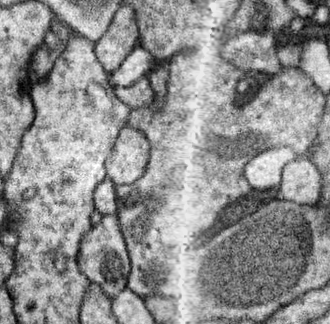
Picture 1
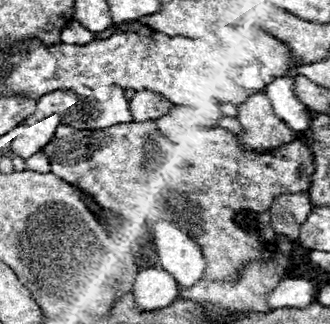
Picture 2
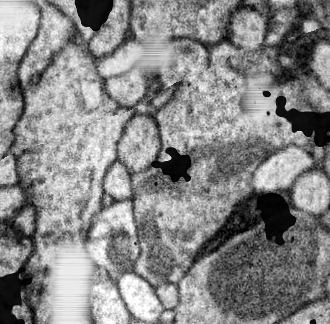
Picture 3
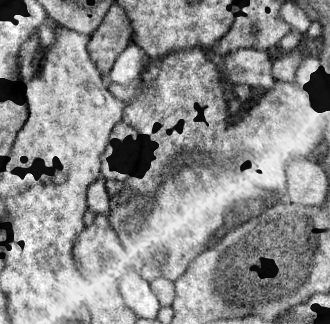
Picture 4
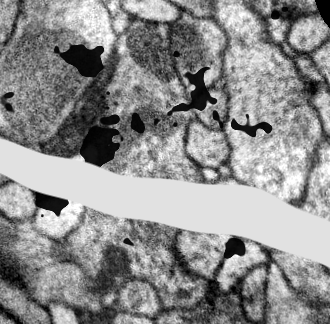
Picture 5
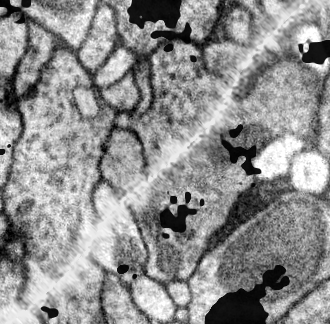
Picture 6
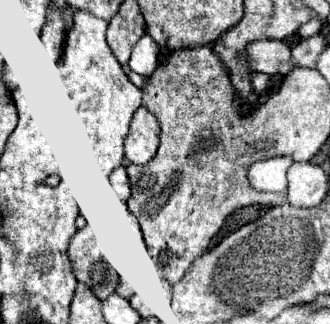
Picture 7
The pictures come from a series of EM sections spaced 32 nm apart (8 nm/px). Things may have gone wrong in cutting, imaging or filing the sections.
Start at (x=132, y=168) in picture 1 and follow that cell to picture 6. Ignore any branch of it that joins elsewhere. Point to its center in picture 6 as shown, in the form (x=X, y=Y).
(x=122, y=161)

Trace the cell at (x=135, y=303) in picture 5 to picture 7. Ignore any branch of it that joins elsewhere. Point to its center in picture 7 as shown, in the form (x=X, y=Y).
(x=268, y=56)

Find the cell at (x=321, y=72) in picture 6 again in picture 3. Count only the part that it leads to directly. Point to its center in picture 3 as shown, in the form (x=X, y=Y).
(x=325, y=62)

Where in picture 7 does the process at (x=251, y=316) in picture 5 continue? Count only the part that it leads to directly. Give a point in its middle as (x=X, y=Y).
(x=131, y=24)

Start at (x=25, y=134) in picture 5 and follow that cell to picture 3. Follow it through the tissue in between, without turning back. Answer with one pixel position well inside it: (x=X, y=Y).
(x=260, y=276)

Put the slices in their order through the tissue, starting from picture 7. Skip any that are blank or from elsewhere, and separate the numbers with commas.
7, 4, 1, 6, 3, 2, 5

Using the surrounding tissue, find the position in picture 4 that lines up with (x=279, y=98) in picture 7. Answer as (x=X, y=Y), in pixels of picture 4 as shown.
(x=261, y=111)

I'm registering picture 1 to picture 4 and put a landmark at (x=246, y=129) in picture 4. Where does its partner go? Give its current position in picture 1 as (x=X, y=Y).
(x=253, y=114)

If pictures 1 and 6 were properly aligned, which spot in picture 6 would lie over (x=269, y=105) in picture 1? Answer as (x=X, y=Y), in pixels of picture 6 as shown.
(x=268, y=96)

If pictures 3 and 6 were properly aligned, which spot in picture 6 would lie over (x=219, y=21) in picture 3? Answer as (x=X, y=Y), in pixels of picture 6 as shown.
(x=206, y=17)

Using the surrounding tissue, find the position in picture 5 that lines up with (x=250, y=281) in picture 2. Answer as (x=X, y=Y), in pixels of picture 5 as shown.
(x=62, y=276)

